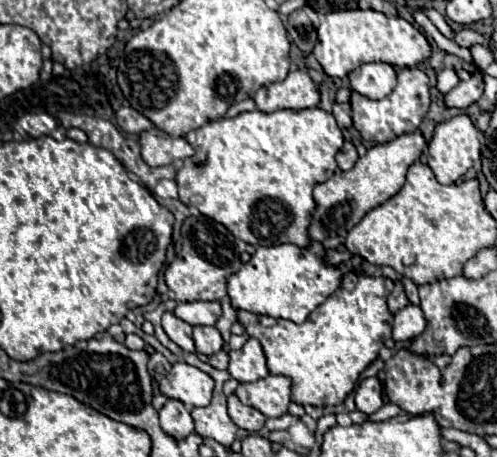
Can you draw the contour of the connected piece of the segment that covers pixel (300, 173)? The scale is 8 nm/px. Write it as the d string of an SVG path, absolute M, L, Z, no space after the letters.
M304 108L304 110L276 110L276 112L260 112L260 110L252 110L252 112L240 112L234 118L218 118L218 120L210 120L206 122L202 128L196 130L196 154L186 158L182 162L182 168L176 174L176 184L178 184L178 194L180 200L186 206L196 206L204 216L224 224L236 238L252 244L252 246L278 246L278 244L286 244L292 242L296 246L306 246L308 244L308 226L312 220L312 212L316 208L316 202L312 198L312 190L316 184L328 180L334 172L336 172L336 152L338 148L342 148L342 130L338 128L334 116L322 108Z

